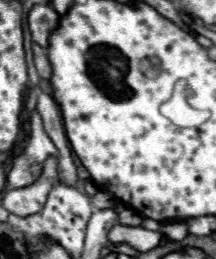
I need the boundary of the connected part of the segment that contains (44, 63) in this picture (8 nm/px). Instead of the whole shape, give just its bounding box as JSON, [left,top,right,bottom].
[34,44,52,78]

